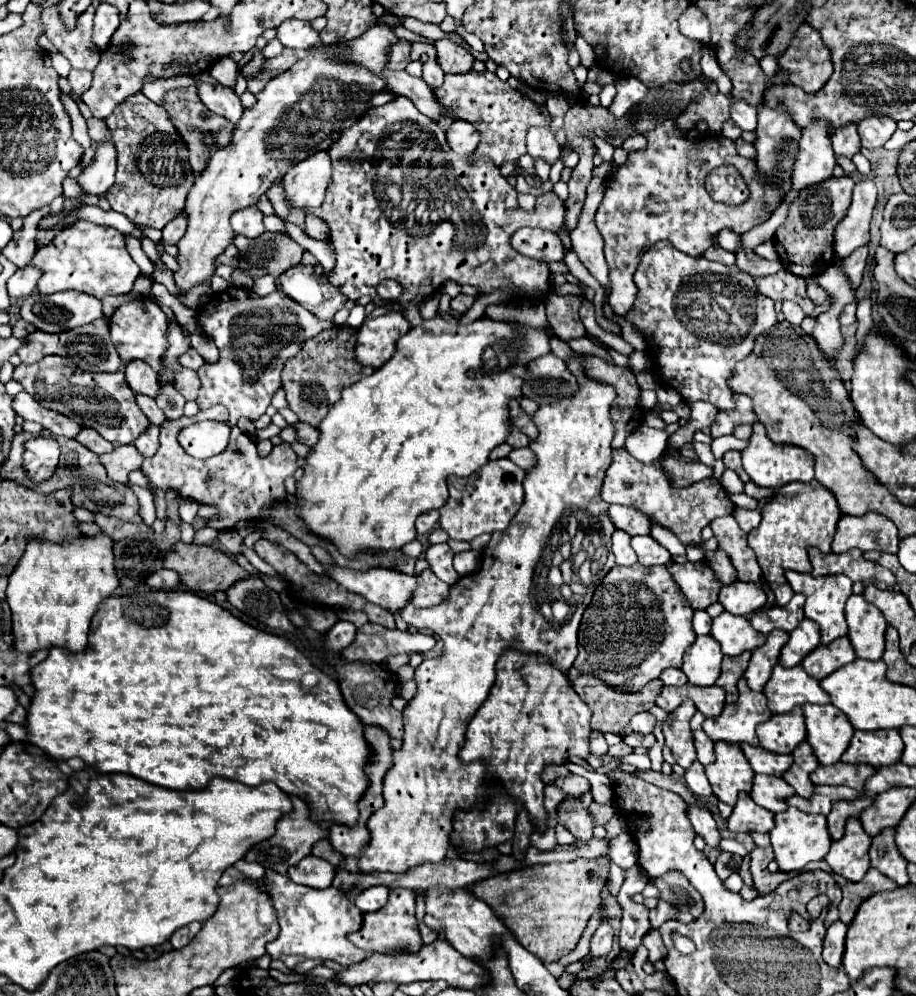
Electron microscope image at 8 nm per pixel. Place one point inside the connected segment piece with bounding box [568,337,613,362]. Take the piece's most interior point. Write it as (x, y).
(582, 345)

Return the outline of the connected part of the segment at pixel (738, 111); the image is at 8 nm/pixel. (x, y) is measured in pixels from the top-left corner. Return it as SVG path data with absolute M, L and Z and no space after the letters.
M744 102L732 104L730 118L732 118L742 130L754 130L754 128L756 128L756 108L752 108L752 106L744 104Z

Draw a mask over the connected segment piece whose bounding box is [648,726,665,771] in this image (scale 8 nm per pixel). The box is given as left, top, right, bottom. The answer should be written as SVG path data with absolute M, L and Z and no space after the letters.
M655 726L652 734L656 737L656 743L649 750L649 758L651 759L651 767L655 768L655 771L661 771L662 763L663 763L663 754L662 748L665 744L664 736L662 734L662 730Z

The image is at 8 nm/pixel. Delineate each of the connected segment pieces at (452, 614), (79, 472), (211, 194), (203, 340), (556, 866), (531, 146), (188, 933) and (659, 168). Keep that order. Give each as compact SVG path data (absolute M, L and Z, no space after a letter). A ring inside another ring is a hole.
M572 360L566 362L570 372L580 382L580 390L572 398L564 398L554 404L544 404L534 414L536 426L540 430L538 438L530 442L530 448L538 456L538 464L534 470L528 472L528 480L524 480L524 504L516 516L520 516L520 524L516 528L508 528L508 532L494 532L490 544L482 550L482 564L480 570L472 576L462 576L452 588L444 602L432 608L416 608L414 604L408 604L408 608L402 610L402 616L408 624L414 624L416 628L422 628L424 632L430 632L436 638L444 640L444 650L440 656L432 660L422 660L422 664L416 668L414 682L416 682L416 694L402 710L404 718L404 736L402 736L402 748L392 754L394 764L384 776L384 806L376 810L368 820L370 830L370 842L364 848L362 858L358 860L358 870L364 874L370 872L406 872L408 868L422 864L422 862L440 862L448 848L448 836L452 830L452 814L458 808L472 808L476 804L476 792L484 780L486 774L486 762L474 760L470 764L464 764L460 760L460 748L464 744L466 728L480 704L486 700L494 680L496 680L496 662L506 650L516 650L522 654L540 654L550 660L554 668L568 674L568 670L574 664L574 658L578 654L578 626L582 612L586 610L592 601L593 593L586 593L588 604L578 606L572 614L568 614L566 622L562 626L554 626L548 622L540 612L544 606L548 606L548 600L552 600L552 592L548 596L548 548L552 548L552 542L556 542L556 528L560 526L560 518L570 518L580 510L588 510L592 520L598 520L602 536L612 536L616 530L614 524L608 518L608 502L602 500L600 490L606 476L606 470L612 462L612 436L614 436L614 422L610 418L612 400L616 398L616 392L612 386L588 380L584 372L580 372L580 364L572 364Z
M58 438L58 444L60 444L62 452L60 452L60 462L56 466L56 472L50 480L36 484L38 486L36 490L42 490L44 494L48 494L52 490L66 488L66 490L72 492L72 504L76 508L86 508L90 512L100 512L104 516L114 516L114 518L120 518L124 522L136 522L136 524L142 522L142 516L138 512L140 504L138 504L136 494L126 484L118 484L118 482L112 482L108 478L104 466L98 460L98 454L90 452L80 442L70 440L70 438Z
M330 46L310 48L306 58L272 78L266 88L256 94L256 106L242 114L230 146L210 158L206 170L196 178L196 188L188 194L184 208L188 230L176 244L178 270L174 272L174 282L178 290L188 292L214 276L216 256L220 256L236 236L228 220L232 212L256 204L272 182L282 180L290 166L308 158L312 152L328 150L330 144L370 108L370 98L384 88L384 78L366 66L338 58L330 52Z
M194 332L190 338L192 338L192 346L202 354L202 358L208 364L216 364L218 362L218 348L216 348L216 344L206 334Z
M596 858L596 860L576 860L576 862L566 862L566 864L550 862L550 864L526 866L520 870L512 870L512 872L504 872L504 874L496 874L486 880L480 880L468 886L468 892L476 896L478 900L486 902L528 952L536 954L540 960L552 962L566 956L580 940L588 918L602 904L600 892L606 880L608 880L608 858Z
M532 126L532 128L528 130L526 144L528 144L528 154L530 154L532 158L542 156L542 158L548 160L550 164L554 164L556 158L560 156L560 146L558 146L554 134L550 132L550 128Z
M192 922L192 924L188 924L186 928L178 928L174 934L172 934L172 938L170 938L170 944L172 944L172 948L182 948L182 946L186 946L194 936L196 936L196 932L200 930L200 922Z
M675 119L658 122L652 130L644 132L644 138L648 146L628 154L626 164L622 164L606 184L608 188L596 210L596 226L604 238L604 254L610 268L610 306L618 316L624 316L634 304L636 284L632 280L632 272L636 270L644 248L648 248L648 242L652 244L656 240L670 240L674 248L688 256L704 256L708 244L716 244L716 236L722 228L744 234L756 224L768 220L790 188L790 176L782 176L784 190L760 184L760 180L756 180L756 168L752 160L742 158L736 152L732 140L724 136L706 136L698 142L692 142L676 128ZM720 162L734 166L742 174L750 190L750 196L744 204L727 206L714 202L706 192L706 176L718 168ZM764 200L770 204L768 210L764 210Z

